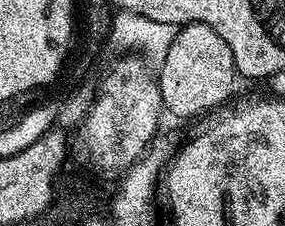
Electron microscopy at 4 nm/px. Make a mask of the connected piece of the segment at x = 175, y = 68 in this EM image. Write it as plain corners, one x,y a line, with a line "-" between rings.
190,21
177,29
177,37
171,43
167,55
159,62
160,71
156,74
157,86
161,92
161,104
166,114
174,113
177,117
197,117
204,109
213,109
221,105
233,93
233,88
239,82
239,74
235,67
235,59
231,55
231,47
216,31
211,31
203,23

